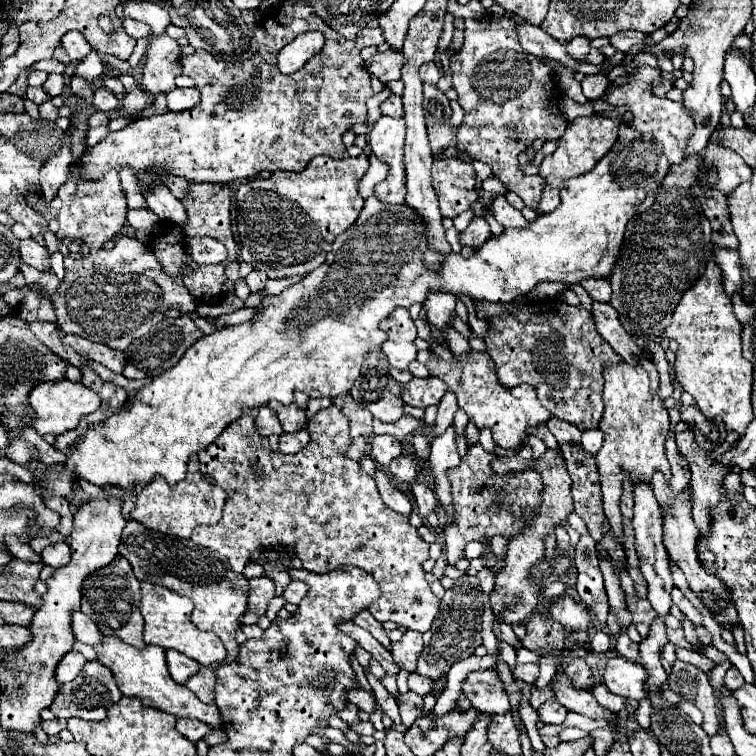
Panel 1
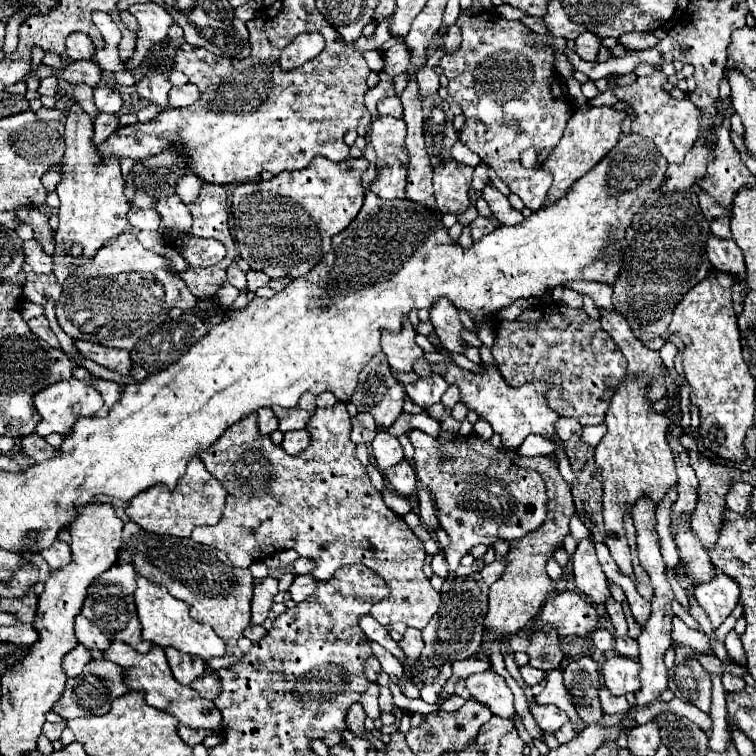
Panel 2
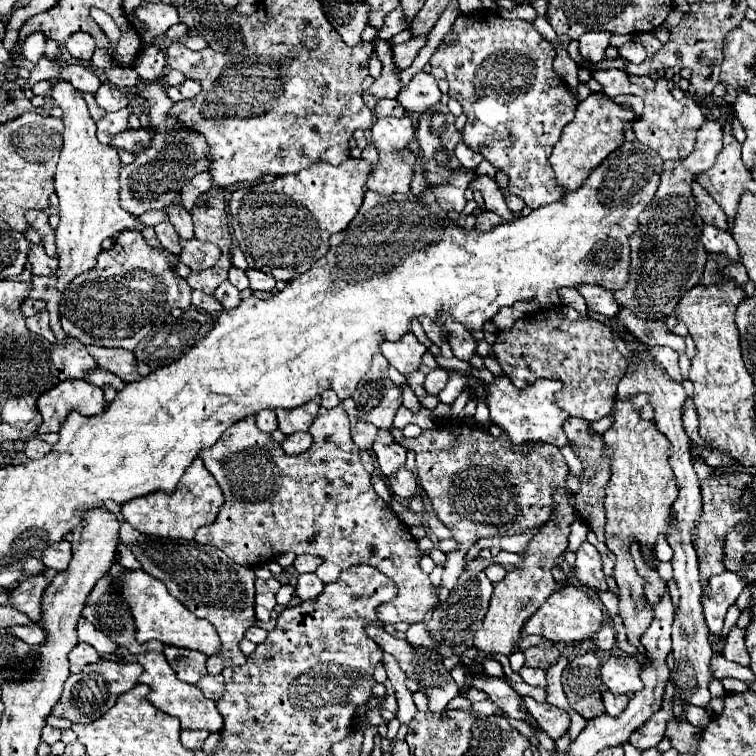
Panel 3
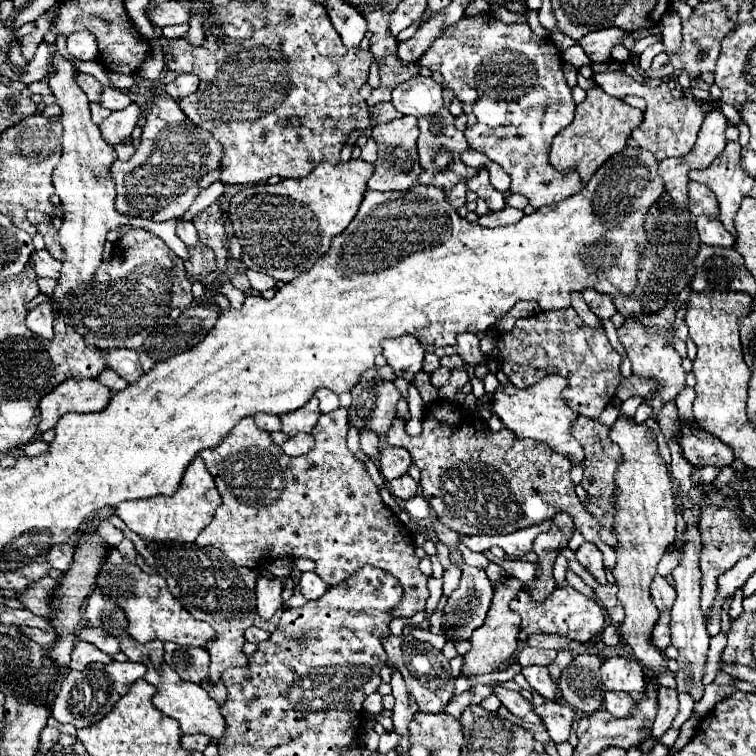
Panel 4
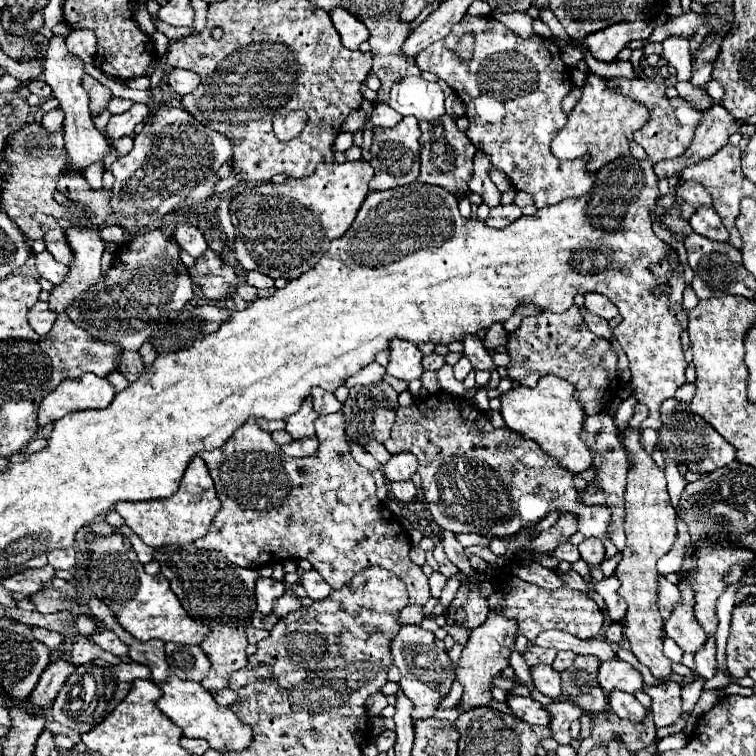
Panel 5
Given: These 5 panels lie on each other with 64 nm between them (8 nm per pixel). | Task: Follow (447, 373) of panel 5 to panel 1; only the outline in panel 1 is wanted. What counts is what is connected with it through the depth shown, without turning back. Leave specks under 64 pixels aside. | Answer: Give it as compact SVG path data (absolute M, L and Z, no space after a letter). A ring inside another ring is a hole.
M428 376L428 378L412 378L408 384L404 384L402 398L410 406L428 408L432 404L438 404L446 390L448 390L448 386L438 378L432 378L432 376Z

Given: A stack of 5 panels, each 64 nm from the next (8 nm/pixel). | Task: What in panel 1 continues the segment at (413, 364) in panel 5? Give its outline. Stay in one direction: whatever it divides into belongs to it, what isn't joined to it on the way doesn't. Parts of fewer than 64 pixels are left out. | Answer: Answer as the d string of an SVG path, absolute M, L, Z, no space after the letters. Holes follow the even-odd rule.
M396 308L392 320L384 320L384 332L388 334L388 338L382 344L382 352L388 356L390 366L398 370L408 370L408 364L418 354L418 348L414 346L416 326L408 310Z

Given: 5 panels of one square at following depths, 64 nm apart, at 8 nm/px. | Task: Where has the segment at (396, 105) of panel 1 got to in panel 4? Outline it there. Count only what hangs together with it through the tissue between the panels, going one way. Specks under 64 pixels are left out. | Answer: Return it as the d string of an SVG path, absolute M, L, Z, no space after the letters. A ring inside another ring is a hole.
M390 102L376 104L372 108L372 114L370 114L370 118L372 118L374 124L388 124L392 120L398 120L398 116L400 116L400 112L396 112L396 108L392 108Z

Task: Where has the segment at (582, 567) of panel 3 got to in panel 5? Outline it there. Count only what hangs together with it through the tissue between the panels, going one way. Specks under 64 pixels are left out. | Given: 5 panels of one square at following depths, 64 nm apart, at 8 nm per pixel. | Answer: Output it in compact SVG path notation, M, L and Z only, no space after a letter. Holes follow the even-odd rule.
M586 538L584 542L578 544L578 550L580 550L580 556L588 562L588 564L594 564L598 566L602 562L602 556L604 556L604 544L598 540L598 538Z

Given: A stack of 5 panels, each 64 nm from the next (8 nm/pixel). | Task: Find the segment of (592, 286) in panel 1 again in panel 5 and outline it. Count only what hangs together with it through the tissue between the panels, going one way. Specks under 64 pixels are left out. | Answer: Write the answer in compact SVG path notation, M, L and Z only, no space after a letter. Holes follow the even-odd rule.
M594 292L586 294L584 298L586 298L584 306L588 308L588 312L592 312L592 314L596 314L600 318L606 318L606 320L612 320L614 316L618 316L618 308L608 298L604 298L600 294L594 294Z

